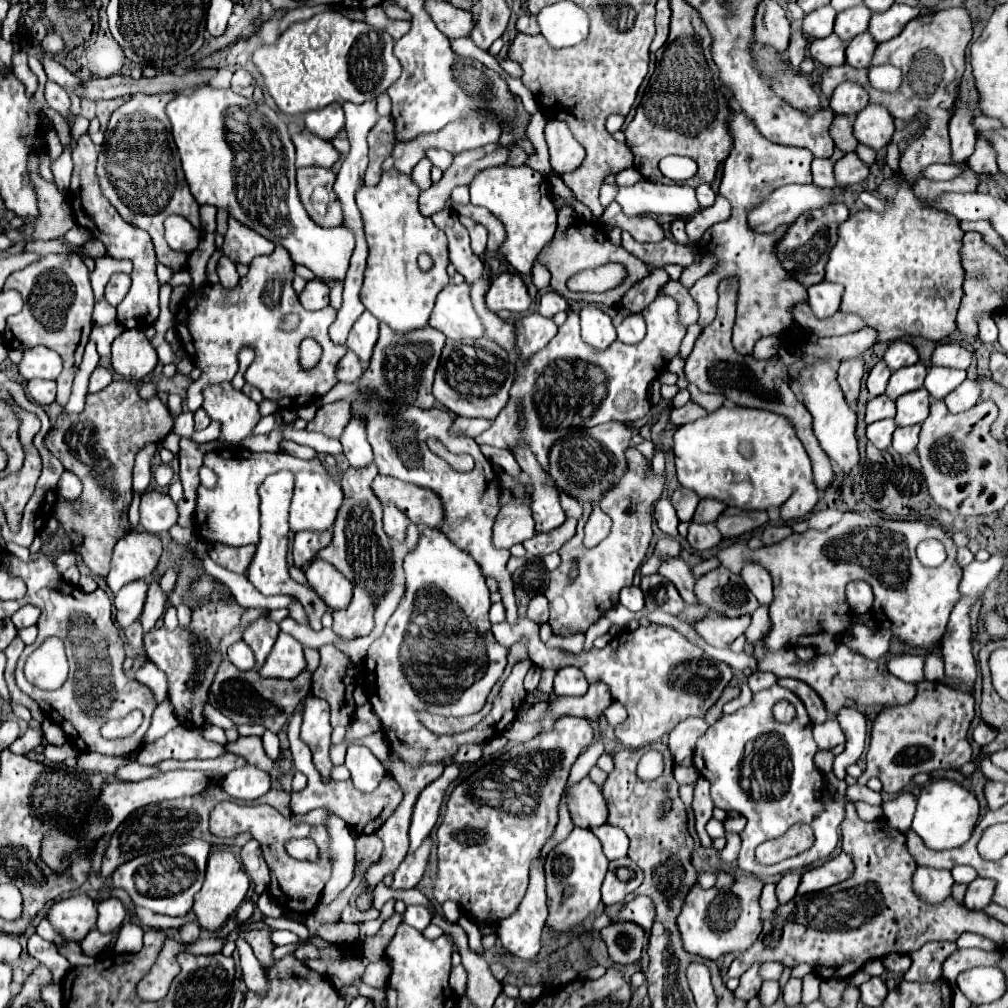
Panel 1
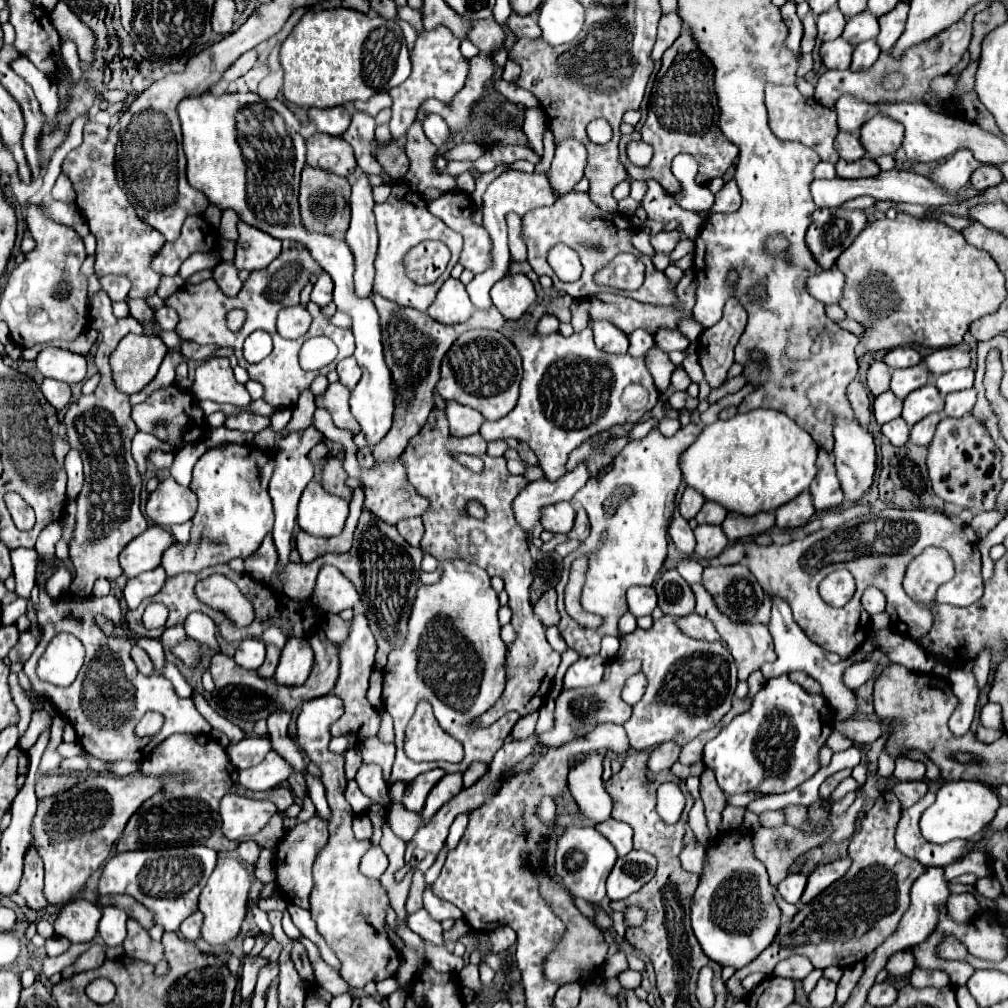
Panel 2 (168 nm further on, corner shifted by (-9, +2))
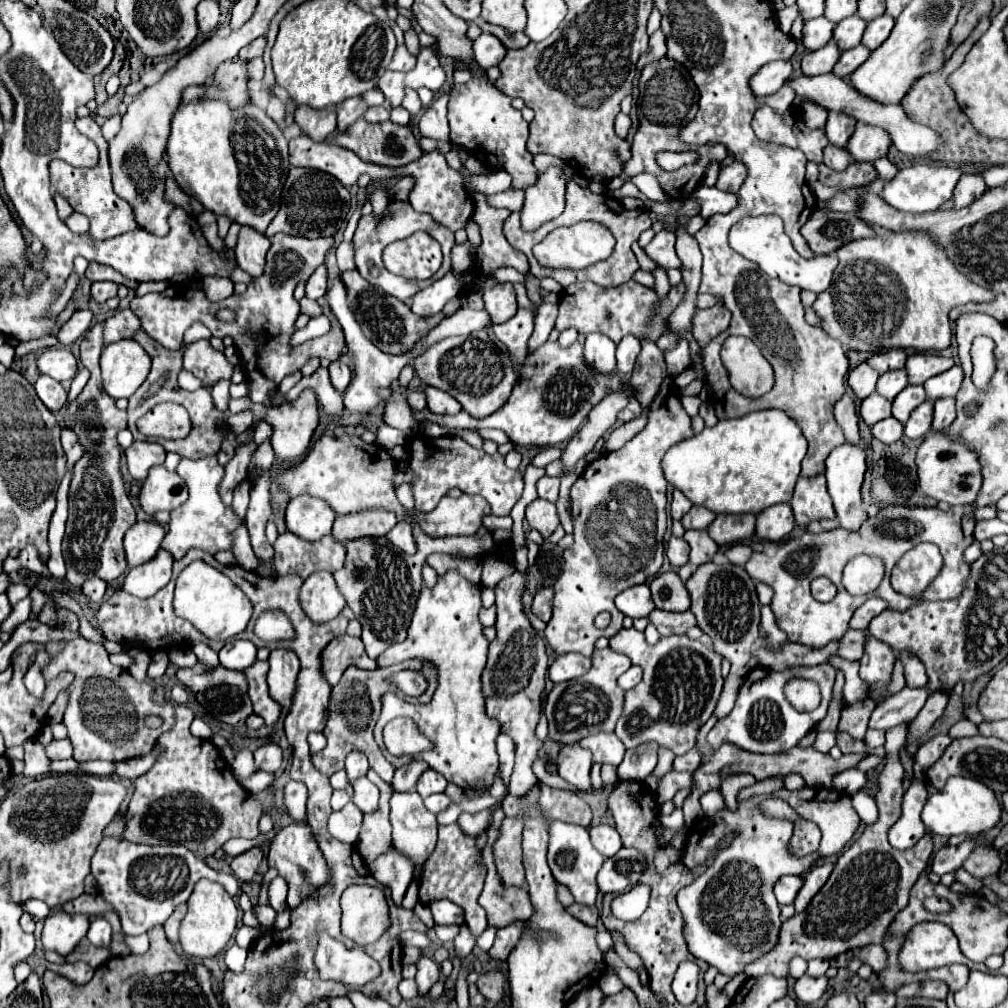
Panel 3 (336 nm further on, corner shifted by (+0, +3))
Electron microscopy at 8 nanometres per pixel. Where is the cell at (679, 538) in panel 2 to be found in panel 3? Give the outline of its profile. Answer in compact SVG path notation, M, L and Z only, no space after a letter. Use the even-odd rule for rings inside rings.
M672 537L666 547L666 557L672 567L682 567L688 563L688 551L690 551L690 547L686 541Z

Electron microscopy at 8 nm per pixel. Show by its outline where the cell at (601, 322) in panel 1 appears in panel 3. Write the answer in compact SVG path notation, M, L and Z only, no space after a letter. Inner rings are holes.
M590 333L586 337L584 345L584 357L586 361L602 375L608 375L616 369L616 357L614 357L616 345L602 333Z

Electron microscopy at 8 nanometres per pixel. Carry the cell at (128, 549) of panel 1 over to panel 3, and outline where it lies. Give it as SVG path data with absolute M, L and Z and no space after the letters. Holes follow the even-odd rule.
M138 521L134 523L124 537L124 549L128 567L136 567L140 563L150 561L156 551L160 549L160 543L164 539L166 531L156 521Z

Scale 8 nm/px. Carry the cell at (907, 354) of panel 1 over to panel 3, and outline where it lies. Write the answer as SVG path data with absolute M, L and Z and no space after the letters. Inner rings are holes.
M890 349L884 353L876 353L868 359L870 367L874 367L878 373L886 373L892 369L904 369L906 363L906 353L902 349Z

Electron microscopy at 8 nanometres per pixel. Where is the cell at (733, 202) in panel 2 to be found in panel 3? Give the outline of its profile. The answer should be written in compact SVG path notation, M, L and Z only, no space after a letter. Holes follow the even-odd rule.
M732 161L728 167L722 167L716 187L728 193L736 193L742 187L744 179L746 179L746 165L740 161Z

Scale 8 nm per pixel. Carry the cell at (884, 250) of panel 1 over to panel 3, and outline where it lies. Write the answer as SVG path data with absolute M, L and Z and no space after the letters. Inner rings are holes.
M886 233L872 239L858 239L842 245L836 251L840 263L834 271L834 279L826 291L818 295L812 309L820 317L820 327L844 347L852 351L880 353L888 349L916 349L916 351L942 351L950 347L952 329L948 313L956 305L970 301L982 303L994 299L992 291L974 285L964 277L954 263L946 257L944 249L922 233Z

